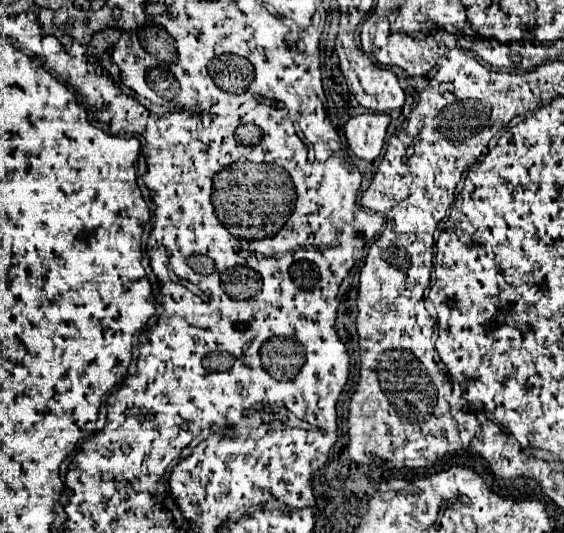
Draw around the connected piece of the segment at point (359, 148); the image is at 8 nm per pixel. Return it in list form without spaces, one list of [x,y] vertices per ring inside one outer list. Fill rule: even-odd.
[[[359,114],[345,124],[345,138],[357,158],[375,160],[383,148],[385,132],[391,118],[389,114]]]

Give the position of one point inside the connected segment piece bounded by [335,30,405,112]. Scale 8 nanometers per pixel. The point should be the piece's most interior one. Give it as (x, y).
(376, 88)

